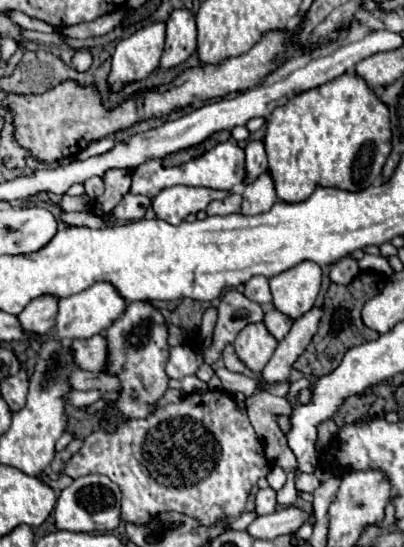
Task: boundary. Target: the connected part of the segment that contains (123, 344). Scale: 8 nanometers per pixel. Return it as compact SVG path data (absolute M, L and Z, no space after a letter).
M136 301L128 303L126 311L106 329L108 339L108 373L114 373L122 381L120 399L114 407L120 411L118 419L148 417L156 407L154 403L168 389L168 377L164 373L168 361L168 325L160 309L152 303Z

